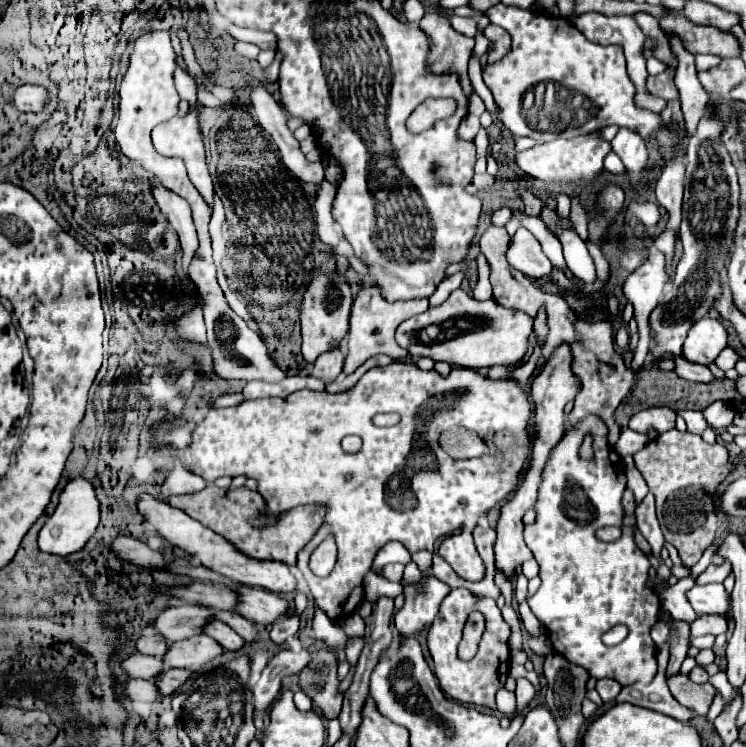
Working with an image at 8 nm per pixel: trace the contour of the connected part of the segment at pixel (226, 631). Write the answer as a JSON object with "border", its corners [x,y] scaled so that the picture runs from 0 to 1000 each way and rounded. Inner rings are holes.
{"border":[[[298,831],[284,834],[284,839],[279,839],[279,845],[273,845],[273,847],[282,850],[282,853],[287,853],[306,871],[319,871],[319,869],[327,866],[327,855],[311,839],[306,839]]]}

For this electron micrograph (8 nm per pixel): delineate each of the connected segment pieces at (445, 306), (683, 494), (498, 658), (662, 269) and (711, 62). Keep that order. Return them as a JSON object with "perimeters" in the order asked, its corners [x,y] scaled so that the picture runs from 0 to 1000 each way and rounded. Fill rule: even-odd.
{"perimeters":[[[[611,387],[603,392],[603,398],[592,408],[579,411],[571,419],[563,419],[552,427],[544,427],[531,440],[531,456],[536,459],[536,465],[547,467],[552,478],[579,478],[582,483],[601,483],[601,486],[611,486],[611,489],[633,491],[633,494],[660,491],[660,489],[692,489],[705,475],[713,435],[716,435],[716,427],[702,416],[678,414],[662,400],[638,403],[627,398],[619,387]]],[[[903,573],[874,588],[850,609],[850,617],[871,657],[879,663],[879,687],[893,727],[909,735],[920,759],[928,759],[957,724],[965,705],[957,665],[965,660],[965,649],[979,633],[976,601],[962,593],[952,596],[937,590],[937,582]]],[[[606,788],[606,794],[590,810],[590,821],[584,823],[579,839],[574,842],[574,869],[582,882],[582,904],[590,912],[590,922],[614,941],[646,944],[665,952],[665,925],[676,920],[684,890],[684,869],[681,869],[684,839],[676,831],[665,805],[657,799],[638,799],[627,788]],[[633,818],[643,818],[650,827],[650,843],[643,858],[641,877],[633,885],[619,885],[614,880],[614,861],[619,855],[619,842]]],[[[879,336],[836,379],[836,395],[850,408],[850,424],[855,430],[855,446],[858,446],[858,456],[855,456],[855,465],[853,465],[850,481],[847,481],[850,507],[869,475],[869,459],[871,459],[869,422],[885,403],[893,376],[895,376],[893,341],[887,336]]],[[[937,72],[932,75],[933,95],[945,95],[965,86],[965,76],[960,74]]]]}

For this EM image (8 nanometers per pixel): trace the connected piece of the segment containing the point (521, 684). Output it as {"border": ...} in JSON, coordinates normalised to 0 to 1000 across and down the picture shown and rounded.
{"border":[[[694,909],[694,917],[692,917],[692,936],[694,936],[694,957],[705,957],[708,954],[708,946],[716,936],[716,920],[710,912],[705,909]]]}

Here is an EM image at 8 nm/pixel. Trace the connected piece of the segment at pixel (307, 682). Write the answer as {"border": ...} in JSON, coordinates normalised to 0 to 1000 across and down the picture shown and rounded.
{"border":[[[426,874],[426,880],[405,898],[402,917],[405,925],[440,957],[440,963],[448,963],[456,957],[458,946],[458,930],[453,928],[453,882],[450,874]]]}

